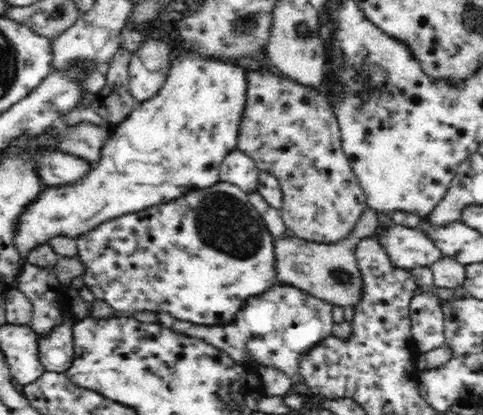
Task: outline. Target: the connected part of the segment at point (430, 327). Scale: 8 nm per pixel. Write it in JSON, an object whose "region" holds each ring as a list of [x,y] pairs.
{"region":[[[424,288],[420,292],[415,293],[409,301],[410,333],[412,334],[412,338],[415,339],[415,344],[417,345],[418,350],[422,353],[437,350],[437,348],[446,344],[443,326],[443,312],[441,312],[439,304],[441,304],[441,299],[436,292],[432,291],[430,288]]]}

